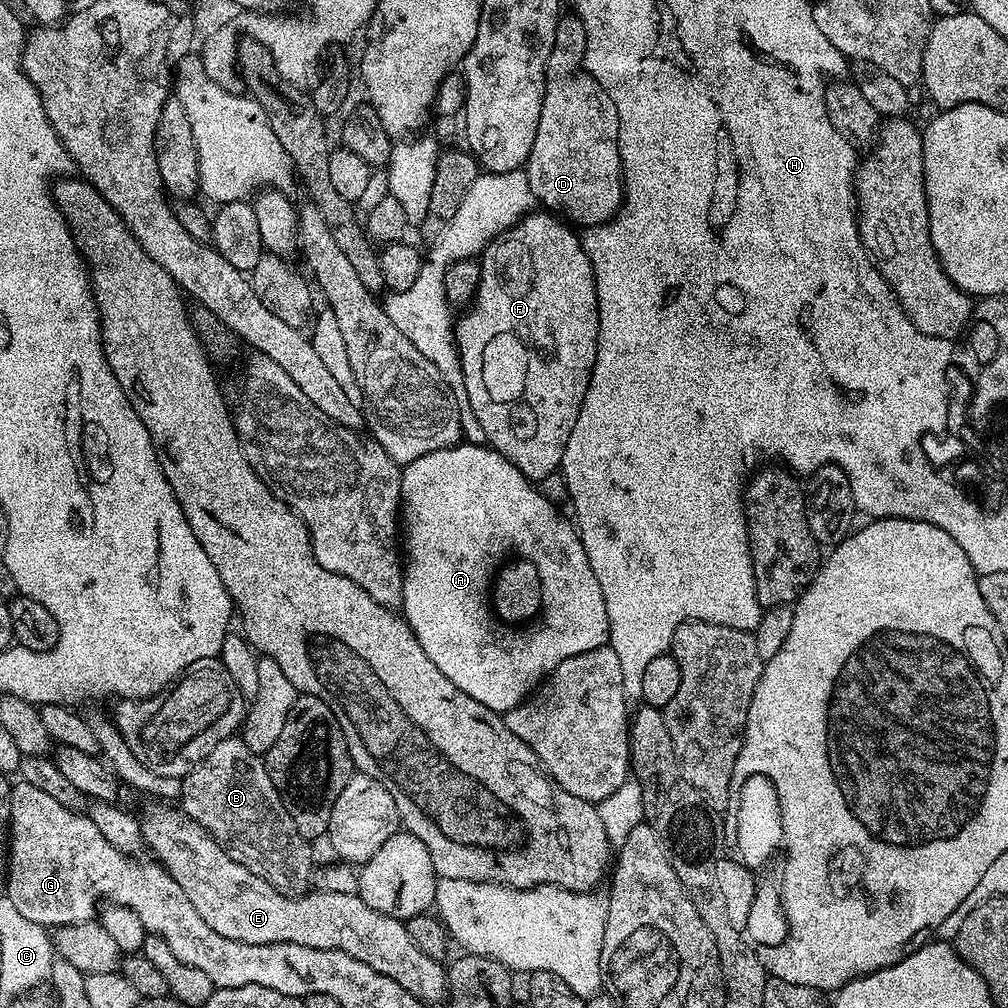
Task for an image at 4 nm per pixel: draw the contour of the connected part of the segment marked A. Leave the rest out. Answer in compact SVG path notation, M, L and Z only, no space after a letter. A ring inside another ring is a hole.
M461 442L461 443L458 443L458 444L456 444L456 445L455 445L455 446L454 446L454 447L452 447L452 448L443 448L443 449L442 449L442 450L434 450L434 454L426 454L426 455L425 455L425 456L423 456L423 457L422 457L422 458L418 458L418 459L417 459L417 460L415 460L415 461L414 461L414 462L410 462L410 463L409 463L409 464L405 464L405 465L403 465L403 468L402 468L402 471L401 471L401 474L400 474L400 498L401 498L401 501L402 501L402 548L403 548L403 551L404 551L404 552L405 552L405 553L406 553L406 560L407 560L407 563L405 563L405 564L404 564L404 565L403 565L403 569L404 569L404 599L403 599L403 601L402 601L402 615L403 615L403 617L404 617L404 619L405 619L405 620L407 620L407 621L408 621L408 625L409 625L409 626L411 626L411 627L412 627L412 632L413 632L413 634L414 634L414 635L415 635L415 636L416 636L416 637L417 637L417 638L418 638L418 642L419 642L419 643L420 643L420 645L421 645L421 646L422 646L422 650L426 650L426 654L430 654L430 662L434 662L434 666L438 666L438 670L442 670L442 674L446 674L446 678L450 678L450 682L454 682L454 686L458 686L458 690L462 690L462 691L463 691L463 692L465 692L465 693L466 693L466 694L470 694L470 698L474 698L474 702L482 702L482 706L486 706L486 707L487 707L487 708L489 708L489 709L490 709L490 710L491 710L491 711L492 711L492 712L499 712L499 713L501 713L501 714L503 714L503 713L505 713L505 712L509 712L509 711L510 711L510 709L511 709L511 708L513 708L513 707L514 707L514 706L518 706L518 705L519 705L519 704L521 704L521 703L522 703L522 701L523 701L523 700L526 700L526 699L528 699L528 697L529 697L529 696L531 696L531 695L532 695L532 693L533 693L533 692L535 692L535 691L536 691L536 689L537 689L537 688L539 688L539 687L540 687L540 685L541 685L541 684L543 684L543 683L544 683L544 681L545 681L545 679L546 679L546 677L548 677L548 675L550 675L550 674L551 674L551 673L552 673L552 671L553 671L553 670L554 670L554 669L556 669L556 667L557 667L557 666L559 666L559 665L560 665L560 663L562 663L562 662L563 662L563 660L569 660L569 659L570 659L570 658L574 658L574 654L586 654L586 653L587 653L587 652L592 652L592 651L593 651L593 650L594 650L594 649L596 649L596 648L603 648L603 647L605 647L605 645L607 645L607 644L608 644L608 615L607 615L607 614L606 614L606 602L605 602L605 601L604 601L604 599L603 599L603 598L602 598L602 586L598 586L598 578L594 578L594 570L593 570L593 569L592 569L592 567L591 567L591 566L590 566L590 558L586 558L586 550L585 550L585 549L584 549L584 547L583 547L583 546L582 546L582 542L581 542L581 541L580 541L580 533L579 533L579 531L578 531L578 529L577 529L577 527L576 527L576 525L575 525L575 523L573 523L573 521L572 521L572 520L571 520L571 519L569 519L569 517L568 517L568 520L567 520L567 518L566 518L566 517L564 517L564 516L563 516L563 514L562 514L562 513L560 513L560 512L559 512L559 510L558 510L558 509L556 509L556 508L555 508L555 506L554 506L554 505L552 505L552 504L551 504L551 502L550 502L550 501L548 501L548 500L547 500L547 498L546 498L546 497L544 497L544 496L543 496L543 494L542 494L542 493L540 493L540 492L539 492L539 490L538 490L538 489L536 489L536 488L539 488L539 487L537 487L537 485L536 485L536 484L535 484L535 483L533 483L533 481L531 481L531 480L529 480L529 479L528 479L528 477L526 477L526 476L524 476L524 475L523 475L523 474L522 474L522 473L521 473L521 472L519 472L519 470L518 470L518 469L517 469L517 468L516 468L516 467L515 467L515 466L514 466L514 465L512 465L512 464L511 464L511 463L510 463L510 461L509 461L509 460L508 460L508 459L507 459L507 458L505 458L505 456L503 456L503 455L502 455L502 454L501 454L501 452L498 452L498 451L496 451L496 449L495 449L495 448L493 448L493 447L491 447L491 446L485 446L485 445L484 445L484 444L483 444L483 443L480 443L480 444L467 444L467 442ZM513 554L515 554L515 555L516 555L516 556L517 556L517 557L519 557L519 559L521 559L521 560L528 560L528 561L529 561L529 562L531 562L531 564L532 564L532 565L534 565L534 567L535 567L535 568L536 568L536 569L537 569L537 570L538 570L538 578L539 578L539 579L540 579L540 585L541 585L541 586L542 586L542 594L543 594L543 595L544 595L544 599L543 599L543 601L542 601L542 617L543 617L543 616L544 616L544 624L536 624L536 623L533 623L533 624L532 624L532 625L531 625L531 626L509 626L509 625L508 625L508 624L507 624L507 623L504 623L504 622L501 622L501 621L500 621L500 620L499 620L499 619L498 619L498 617L497 617L497 615L496 615L496 613L495 613L495 612L493 612L493 611L492 611L492 606L491 606L491 603L490 603L490 585L491 585L491 584L492 584L492 583L493 583L493 580L494 580L494 577L495 577L495 575L496 575L496 573L497 573L497 571L498 571L498 569L499 569L499 568L500 568L500 567L501 567L501 565L503 565L503 564L504 564L504 563L505 563L505 561L507 561L507 560L508 560L508 559L509 559L509 557L511 557L511 556L512 556L512 555L513 555Z

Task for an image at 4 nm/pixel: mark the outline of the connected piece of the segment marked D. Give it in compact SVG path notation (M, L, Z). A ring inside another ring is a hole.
M575 14L561 15L554 30L554 46L544 68L542 114L538 118L538 134L530 150L526 171L533 197L539 203L541 200L547 211L559 214L573 225L584 224L585 229L590 229L595 224L605 224L620 211L624 202L624 181L620 170L618 110L614 110L610 94L606 94L606 90L602 90L602 86L598 86L596 79L585 70L585 54L586 26L582 26Z

